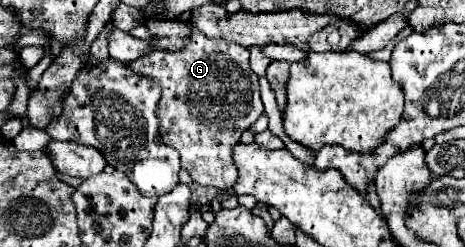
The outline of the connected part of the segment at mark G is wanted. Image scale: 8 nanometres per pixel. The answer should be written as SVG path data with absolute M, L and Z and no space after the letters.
M193 29L183 49L155 49L127 67L161 83L163 95L157 103L159 137L179 151L181 167L189 171L193 181L215 189L233 187L239 177L233 163L233 147L239 143L241 133L263 113L259 77L249 67L249 49L233 41L207 39Z

